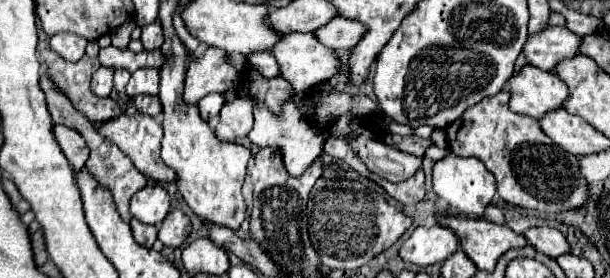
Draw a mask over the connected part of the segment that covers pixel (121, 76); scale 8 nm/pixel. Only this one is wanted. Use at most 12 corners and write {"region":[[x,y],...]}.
{"region":[[127,70],[115,72],[114,88],[119,97],[127,103],[130,97],[125,92],[125,86],[131,74]]}

